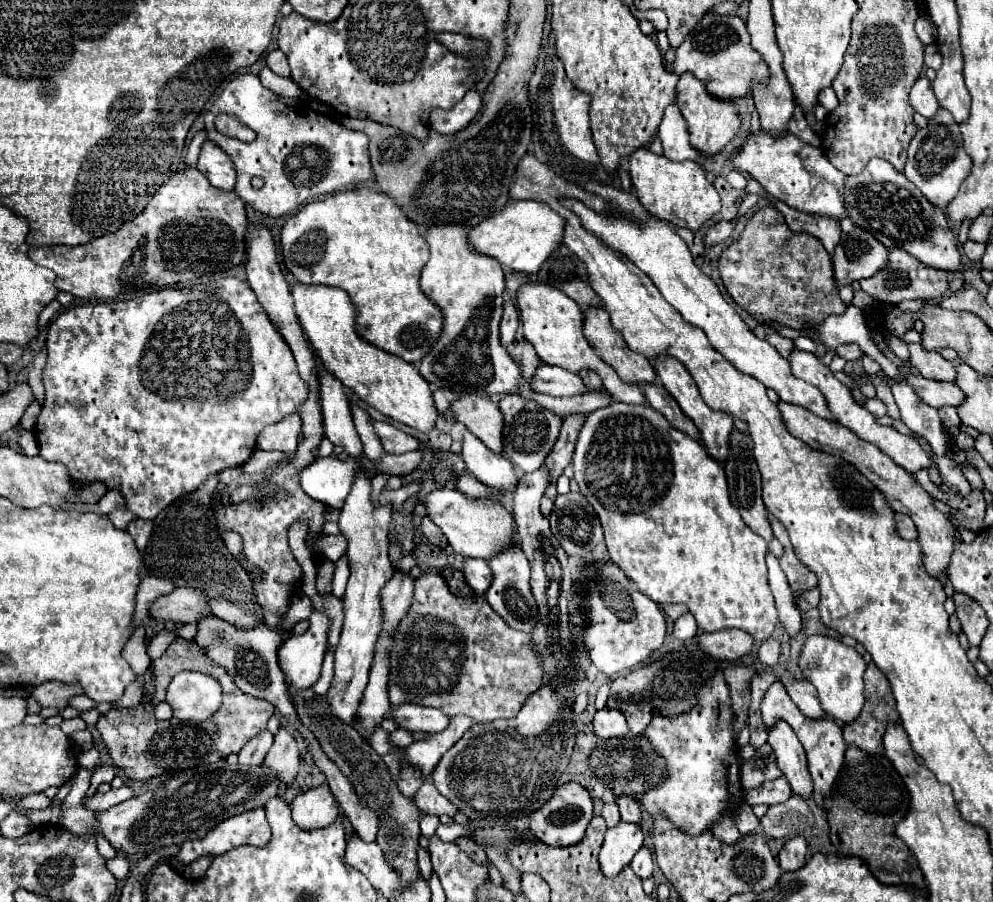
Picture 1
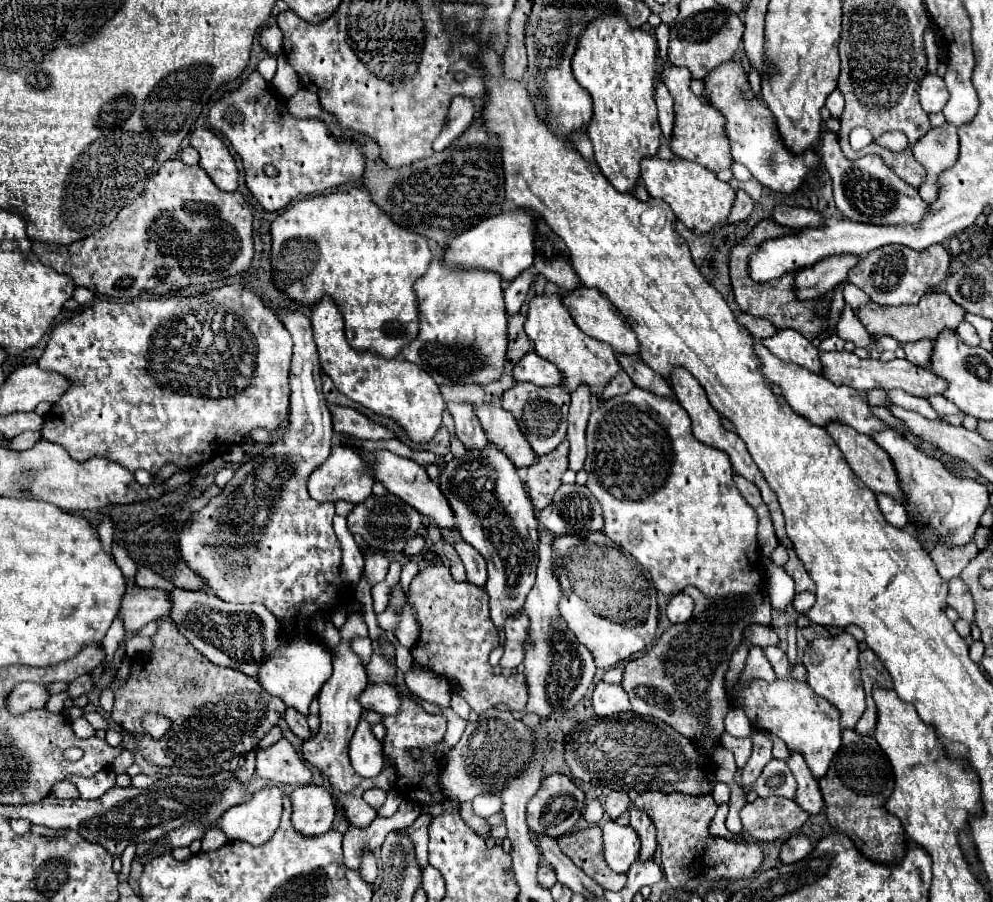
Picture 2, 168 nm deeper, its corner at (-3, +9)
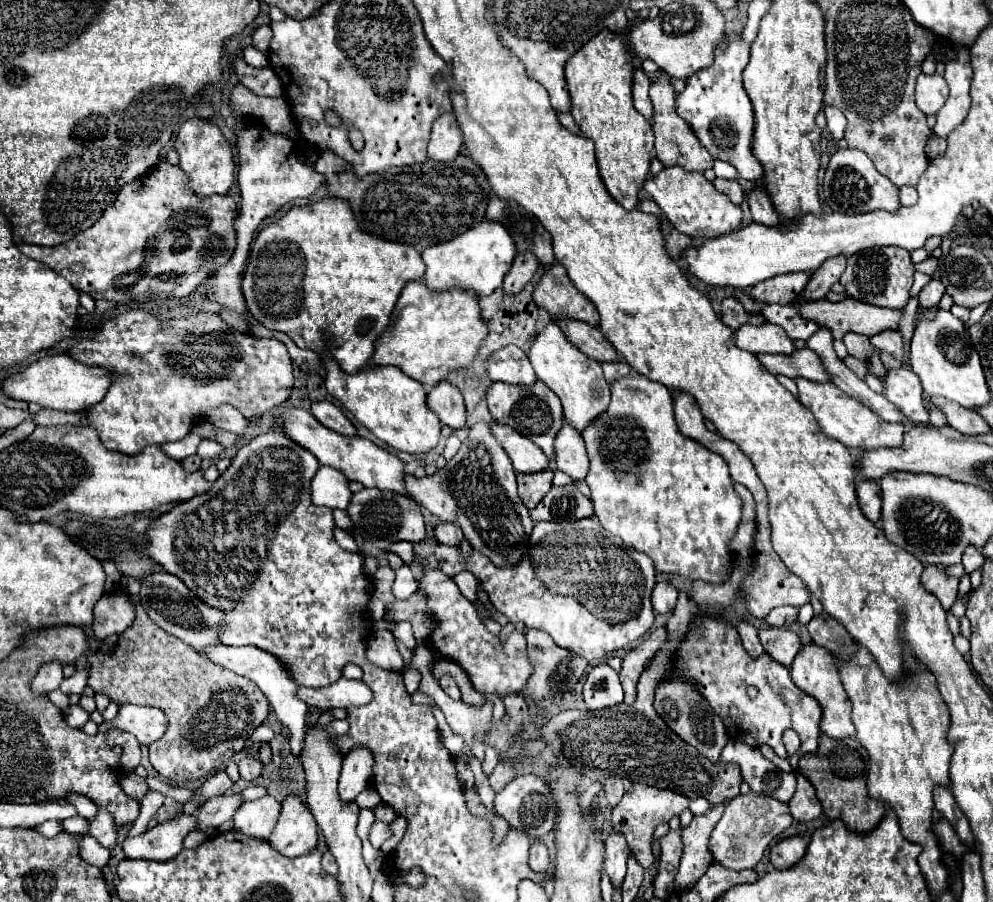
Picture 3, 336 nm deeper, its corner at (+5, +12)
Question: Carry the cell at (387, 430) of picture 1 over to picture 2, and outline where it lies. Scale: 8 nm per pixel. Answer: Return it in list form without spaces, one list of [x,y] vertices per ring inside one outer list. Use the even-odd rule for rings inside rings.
[[[334,407],[332,409],[332,421],[334,421],[334,431],[340,433],[348,433],[352,437],[358,439],[370,439],[370,441],[386,441],[386,439],[396,439],[394,431],[374,423],[372,419],[368,419],[366,415],[362,415],[360,411],[352,409],[352,407]]]

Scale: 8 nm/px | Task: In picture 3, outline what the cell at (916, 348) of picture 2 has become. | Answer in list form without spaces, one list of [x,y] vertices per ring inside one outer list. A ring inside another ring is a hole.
[[[886,330],[882,334],[876,334],[870,338],[872,346],[876,346],[882,352],[888,352],[892,358],[902,360],[904,350],[902,350],[902,336],[898,330]]]

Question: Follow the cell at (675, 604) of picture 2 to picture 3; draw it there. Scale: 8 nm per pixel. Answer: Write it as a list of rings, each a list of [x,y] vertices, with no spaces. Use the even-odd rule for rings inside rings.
[[[666,580],[656,582],[654,592],[652,592],[652,606],[654,606],[654,610],[656,612],[670,612],[670,610],[674,610],[676,596],[678,596],[678,592],[676,592],[676,588],[670,582],[666,582]]]

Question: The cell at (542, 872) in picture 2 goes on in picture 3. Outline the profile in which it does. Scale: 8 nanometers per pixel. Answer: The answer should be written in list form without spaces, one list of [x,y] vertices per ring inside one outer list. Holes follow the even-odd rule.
[[[534,842],[530,846],[530,868],[536,870],[536,872],[544,872],[550,864],[550,858],[548,858],[548,850],[542,842]]]

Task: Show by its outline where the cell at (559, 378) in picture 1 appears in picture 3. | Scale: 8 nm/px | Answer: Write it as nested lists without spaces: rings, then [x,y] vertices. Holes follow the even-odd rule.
[[[506,346],[496,350],[486,360],[486,376],[492,382],[506,382],[506,384],[532,384],[536,382],[536,374],[532,370],[526,352],[518,346]]]

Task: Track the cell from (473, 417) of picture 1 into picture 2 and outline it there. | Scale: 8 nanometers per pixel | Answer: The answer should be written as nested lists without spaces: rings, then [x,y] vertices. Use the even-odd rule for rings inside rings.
[[[482,403],[474,407],[474,413],[480,419],[480,425],[488,435],[488,441],[494,443],[518,469],[526,469],[534,463],[536,455],[530,443],[520,433],[512,413],[494,403]]]

